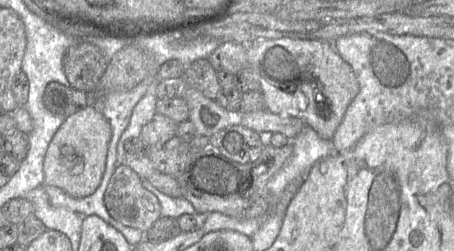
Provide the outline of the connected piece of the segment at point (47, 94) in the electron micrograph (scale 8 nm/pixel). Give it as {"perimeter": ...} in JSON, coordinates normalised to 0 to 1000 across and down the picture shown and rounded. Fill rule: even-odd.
{"perimeter":[[[110,327],[95,375],[95,418],[115,454],[148,470],[194,422],[194,371]]]}

